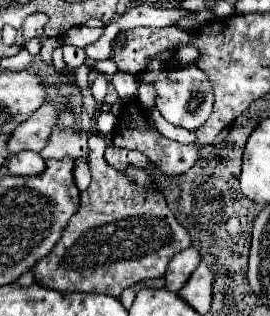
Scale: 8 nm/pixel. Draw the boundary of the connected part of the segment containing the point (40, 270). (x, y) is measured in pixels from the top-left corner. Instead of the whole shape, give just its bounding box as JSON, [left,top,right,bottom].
[35,113,191,297]

